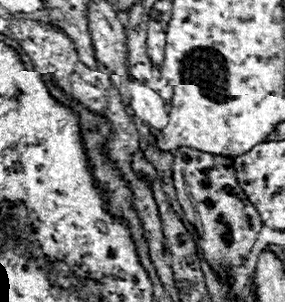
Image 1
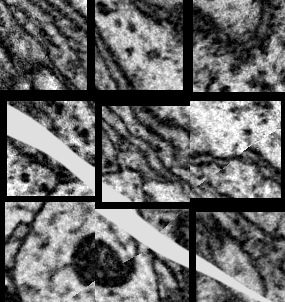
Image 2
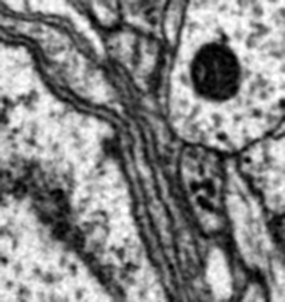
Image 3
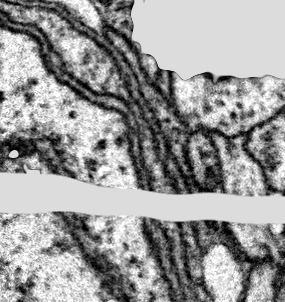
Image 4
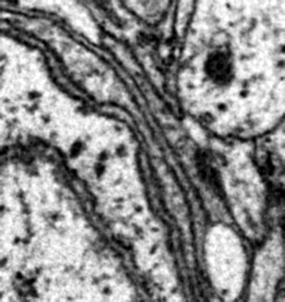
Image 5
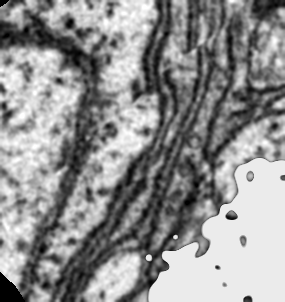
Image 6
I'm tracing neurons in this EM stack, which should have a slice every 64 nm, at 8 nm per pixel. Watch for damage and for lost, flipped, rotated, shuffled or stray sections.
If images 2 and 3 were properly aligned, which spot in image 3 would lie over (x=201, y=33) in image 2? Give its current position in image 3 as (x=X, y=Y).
(x=46, y=232)

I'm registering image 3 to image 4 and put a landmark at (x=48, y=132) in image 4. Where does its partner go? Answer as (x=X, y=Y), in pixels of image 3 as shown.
(x=49, y=147)

